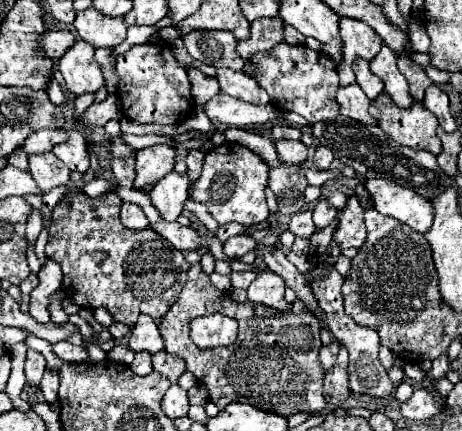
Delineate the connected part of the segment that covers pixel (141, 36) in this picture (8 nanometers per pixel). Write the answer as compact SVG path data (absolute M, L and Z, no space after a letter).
M166 16L161 19L157 25L152 26L130 26L127 31L127 37L113 50L113 57L116 58L118 55L128 51L134 45L147 43L149 38L160 29L169 27L172 25L171 19Z

